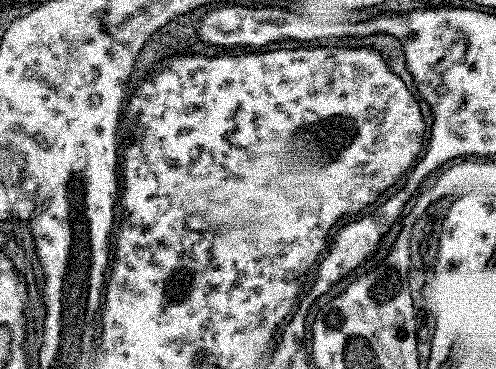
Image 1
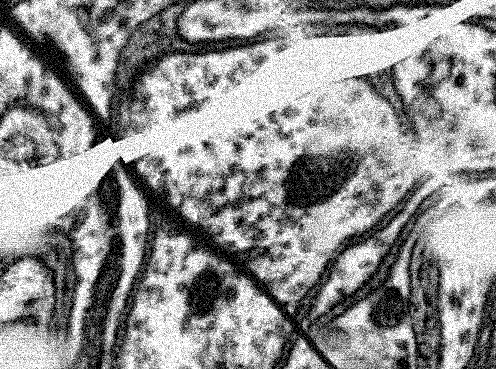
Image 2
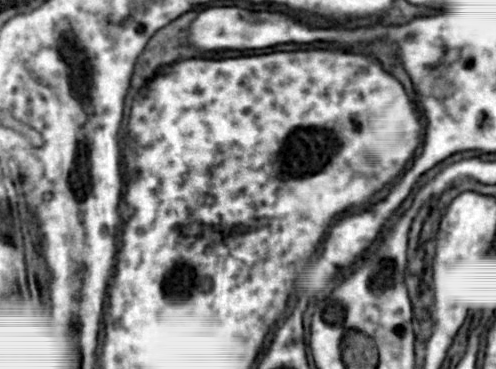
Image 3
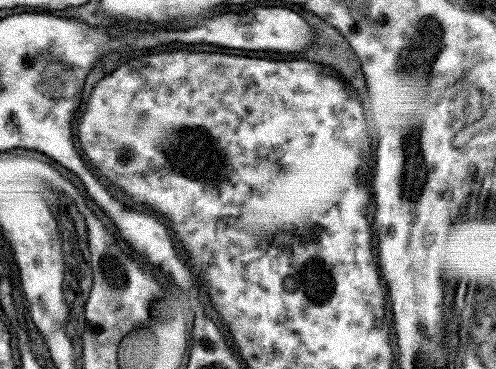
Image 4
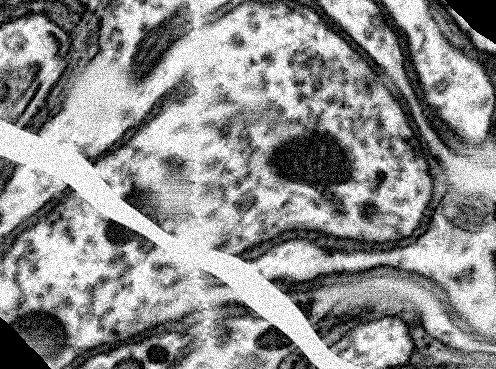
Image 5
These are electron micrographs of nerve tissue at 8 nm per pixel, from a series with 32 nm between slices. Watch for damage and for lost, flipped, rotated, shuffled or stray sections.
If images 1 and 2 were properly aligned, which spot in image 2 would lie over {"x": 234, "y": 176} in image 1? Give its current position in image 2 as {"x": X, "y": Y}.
{"x": 233, "y": 204}

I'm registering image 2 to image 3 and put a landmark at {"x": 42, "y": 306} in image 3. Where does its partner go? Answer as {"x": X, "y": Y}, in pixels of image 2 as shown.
{"x": 65, "y": 302}

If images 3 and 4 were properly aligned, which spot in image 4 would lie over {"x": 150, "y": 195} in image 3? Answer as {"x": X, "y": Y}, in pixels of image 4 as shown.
{"x": 345, "y": 195}

